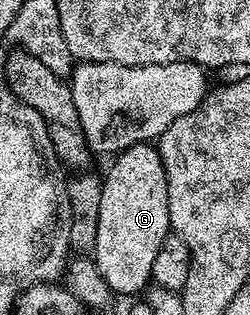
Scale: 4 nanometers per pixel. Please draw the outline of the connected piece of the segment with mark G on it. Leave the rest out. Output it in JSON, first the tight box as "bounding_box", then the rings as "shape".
{"bounding_box":[91,142,171,295],"shape":[[[147,142],[128,146],[112,162],[113,167],[103,174],[99,232],[95,236],[91,259],[114,295],[140,295],[150,285],[151,264],[155,264],[155,255],[171,232],[167,208],[167,172],[163,168],[160,149]]]}

